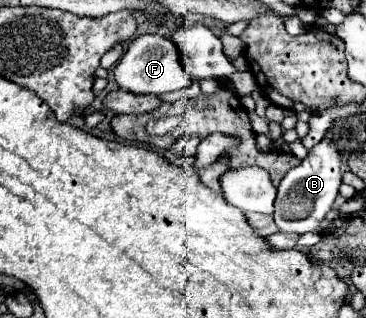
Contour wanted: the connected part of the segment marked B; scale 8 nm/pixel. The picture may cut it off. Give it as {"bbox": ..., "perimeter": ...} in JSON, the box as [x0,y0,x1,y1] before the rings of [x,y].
{"bbox":[274,137,344,233],"perimeter":[[[324,137],[316,147],[310,149],[308,157],[294,169],[286,173],[286,177],[278,185],[276,211],[274,221],[280,233],[318,233],[322,229],[322,221],[326,213],[332,209],[334,199],[338,197],[338,187],[342,185],[342,161],[344,155],[338,151],[338,141]]]}

